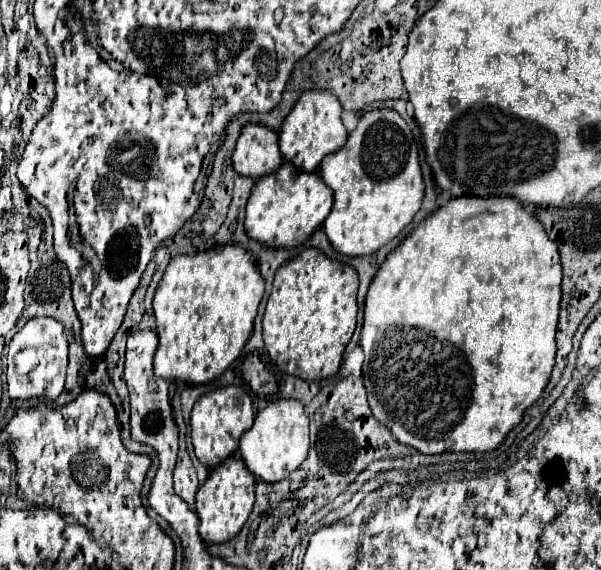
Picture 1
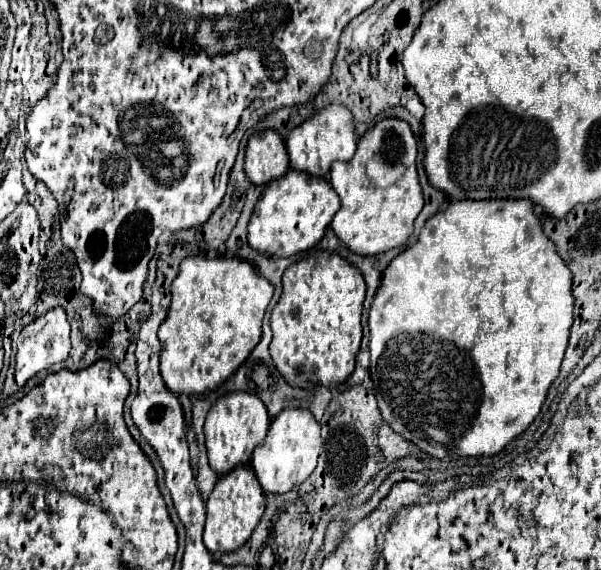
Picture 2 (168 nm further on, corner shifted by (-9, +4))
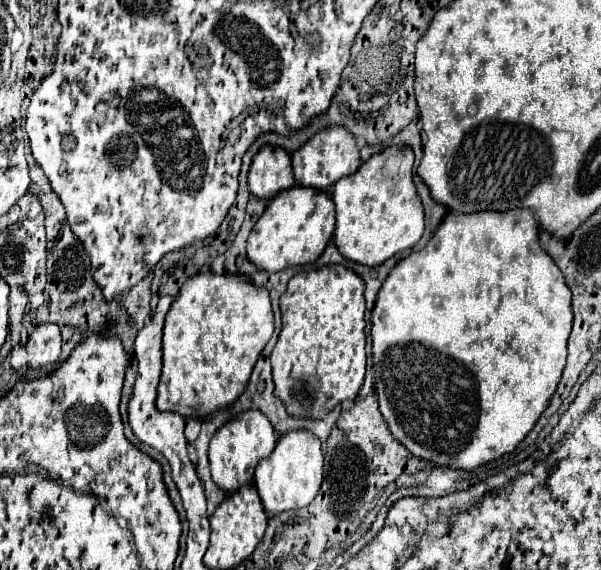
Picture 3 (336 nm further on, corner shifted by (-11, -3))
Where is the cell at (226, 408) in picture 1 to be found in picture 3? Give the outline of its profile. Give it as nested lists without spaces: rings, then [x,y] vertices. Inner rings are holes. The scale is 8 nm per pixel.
[[[243,412],[231,422],[227,422],[223,428],[219,428],[209,444],[209,464],[211,464],[211,476],[213,482],[227,494],[235,492],[241,486],[253,484],[253,472],[255,466],[271,456],[273,448],[277,444],[275,428],[271,428],[271,422],[261,412]]]

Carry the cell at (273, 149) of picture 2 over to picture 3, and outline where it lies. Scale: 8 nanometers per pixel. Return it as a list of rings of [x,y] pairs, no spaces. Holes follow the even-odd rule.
[[[265,144],[253,158],[249,168],[249,190],[253,196],[269,200],[275,194],[295,186],[291,176],[291,156],[279,148]]]

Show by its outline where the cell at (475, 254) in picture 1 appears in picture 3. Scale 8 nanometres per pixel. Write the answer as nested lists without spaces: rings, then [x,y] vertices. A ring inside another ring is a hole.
[[[509,210],[509,212],[475,212],[455,214],[449,212],[439,224],[433,238],[425,248],[411,252],[403,258],[387,276],[379,288],[375,308],[371,314],[371,338],[373,338],[373,362],[375,362],[375,392],[379,396],[381,414],[389,426],[389,432],[401,442],[413,456],[427,460],[433,466],[449,466],[461,470],[473,470],[489,460],[515,450],[515,446],[529,434],[543,410],[547,408],[565,368],[567,338],[573,324],[571,312],[571,290],[567,288],[563,272],[551,260],[551,256],[539,246],[539,224],[531,210]]]

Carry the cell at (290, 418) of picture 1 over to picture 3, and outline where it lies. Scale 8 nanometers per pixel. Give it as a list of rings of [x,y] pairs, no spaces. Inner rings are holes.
[[[307,430],[289,432],[287,436],[281,436],[273,454],[261,460],[255,470],[255,488],[269,516],[279,516],[281,512],[309,506],[319,492],[321,482],[323,482],[321,442],[315,434]]]

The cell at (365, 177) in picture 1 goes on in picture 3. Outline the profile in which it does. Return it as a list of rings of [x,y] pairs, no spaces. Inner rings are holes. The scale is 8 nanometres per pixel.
[[[407,146],[387,148],[363,162],[355,176],[339,180],[333,190],[333,202],[337,206],[335,244],[347,260],[379,266],[393,254],[413,248],[423,236],[425,214],[413,184],[413,150]],[[391,156],[401,156],[401,166],[395,176],[383,176],[383,164]]]

